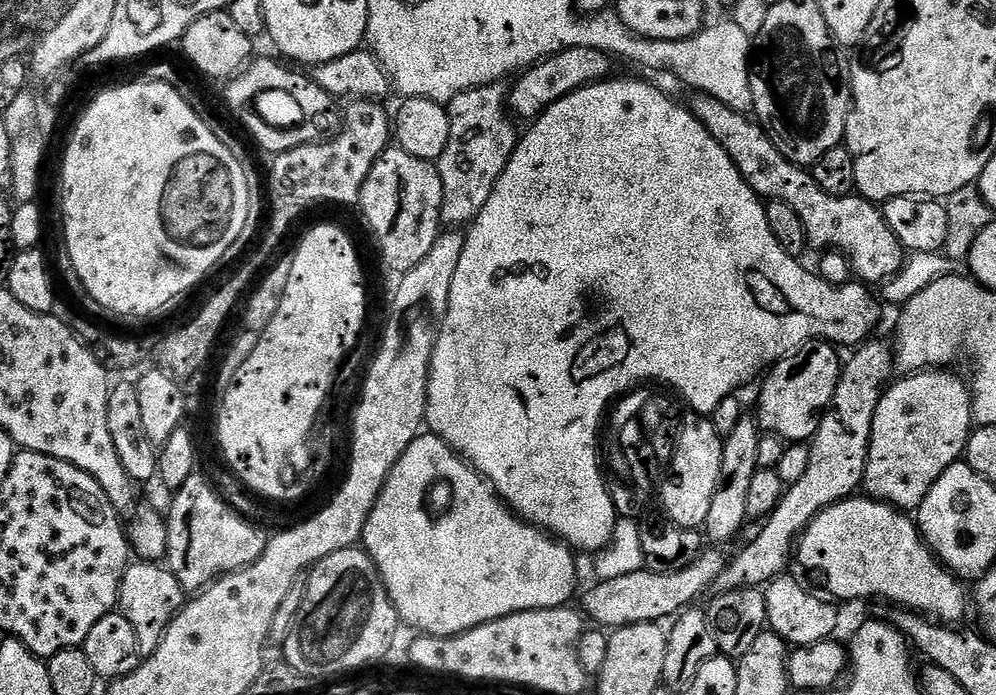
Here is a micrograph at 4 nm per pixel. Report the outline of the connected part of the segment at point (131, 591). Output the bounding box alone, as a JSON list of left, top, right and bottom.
[118,562,186,657]

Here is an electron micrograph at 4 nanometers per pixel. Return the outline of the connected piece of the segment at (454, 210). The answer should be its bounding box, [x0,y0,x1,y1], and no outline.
[438,83,518,226]

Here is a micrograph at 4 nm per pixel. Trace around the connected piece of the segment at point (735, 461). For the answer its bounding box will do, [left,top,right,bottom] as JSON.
[706,414,762,546]

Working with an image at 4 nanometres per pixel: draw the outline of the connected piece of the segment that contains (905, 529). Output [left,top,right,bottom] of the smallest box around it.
[794,498,970,622]

